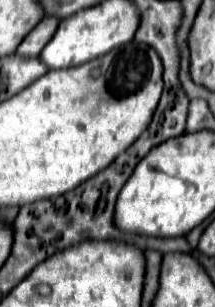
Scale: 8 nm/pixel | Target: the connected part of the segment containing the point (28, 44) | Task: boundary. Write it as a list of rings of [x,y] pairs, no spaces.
[[[45,16],[45,18],[29,32],[29,36],[19,44],[17,54],[19,54],[19,56],[31,56],[31,58],[39,56],[41,50],[45,48],[45,44],[53,38],[59,22],[61,22],[61,20],[59,20],[57,16]]]

